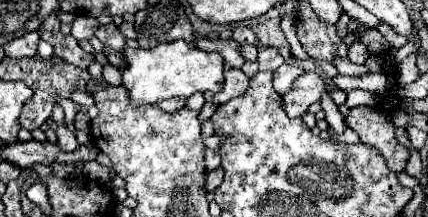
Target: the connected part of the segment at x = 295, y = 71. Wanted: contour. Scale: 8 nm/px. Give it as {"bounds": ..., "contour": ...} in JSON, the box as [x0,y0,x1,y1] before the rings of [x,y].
{"bounds":[274,63,304,95],"contour":[[[284,63],[284,65],[280,65],[278,69],[276,69],[276,75],[274,75],[274,89],[280,89],[280,95],[284,95],[286,91],[290,91],[290,87],[292,87],[292,83],[294,83],[294,79],[298,77],[298,75],[302,75],[304,71],[300,69],[300,67],[296,67],[296,65],[288,65],[288,63]]]}

